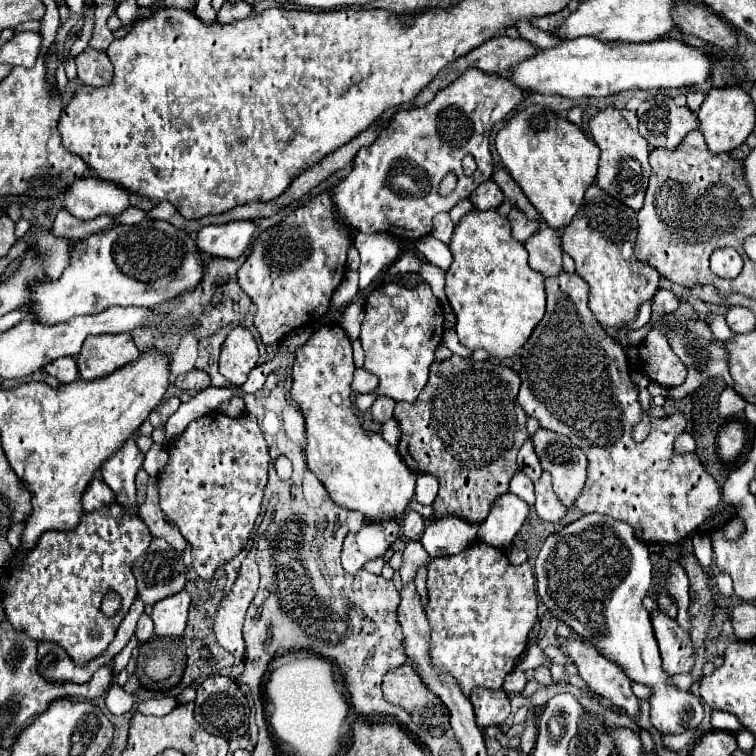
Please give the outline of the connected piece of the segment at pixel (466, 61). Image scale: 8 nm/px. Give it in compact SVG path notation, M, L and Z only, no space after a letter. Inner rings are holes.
M496 36L494 39L483 43L476 51L470 51L468 55L456 59L452 65L448 65L448 69L442 69L442 71L436 75L436 79L412 101L412 105L424 105L424 103L428 103L428 101L436 95L436 91L440 91L440 89L444 89L446 85L450 85L450 83L452 83L464 69L468 69L468 67L476 67L485 73L504 74L508 69L520 65L522 61L532 59L536 53L538 53L538 49L536 49L530 41L526 41L526 39L510 39L508 36Z

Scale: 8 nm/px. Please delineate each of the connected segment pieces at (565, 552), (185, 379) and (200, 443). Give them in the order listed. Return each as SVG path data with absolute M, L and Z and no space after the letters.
M588 513L580 517L578 521L572 521L570 525L566 525L562 531L552 533L544 541L536 559L538 593L556 619L572 627L582 639L590 639L598 649L602 649L602 653L608 659L618 663L632 681L640 681L654 689L654 695L650 697L652 725L662 735L678 735L686 729L696 729L704 717L704 709L690 691L680 691L668 685L666 683L668 675L660 667L660 653L658 653L658 641L652 629L652 619L646 607L642 605L652 583L652 567L650 567L648 555L650 555L648 547L642 541L636 541L632 527L608 515Z
M192 369L192 371L184 373L184 375L178 375L174 383L176 383L176 387L180 387L184 391L192 391L192 393L200 393L200 391L212 387L208 373L198 371L198 369Z
M212 411L188 425L184 435L168 447L170 461L160 473L160 507L174 521L192 547L192 565L202 581L212 581L216 569L232 559L248 541L262 503L262 491L268 479L268 447L256 417L244 413L236 419Z

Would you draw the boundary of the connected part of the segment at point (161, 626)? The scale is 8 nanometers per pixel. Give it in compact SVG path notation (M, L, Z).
M184 589L158 601L152 611L156 633L160 637L180 637L186 627L188 605L190 605L190 595Z

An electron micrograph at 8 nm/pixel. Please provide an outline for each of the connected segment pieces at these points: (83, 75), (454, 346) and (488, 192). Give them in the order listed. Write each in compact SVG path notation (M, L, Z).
M88 46L76 57L78 77L88 87L104 87L112 81L112 63L106 53Z
M447 331L444 333L443 342L447 348L449 348L453 353L458 354L462 357L469 357L472 355L472 351L464 347L459 343L458 337L455 331Z
M486 181L478 185L478 189L470 195L470 201L478 211L488 211L488 209L496 209L504 201L504 193L494 181Z

